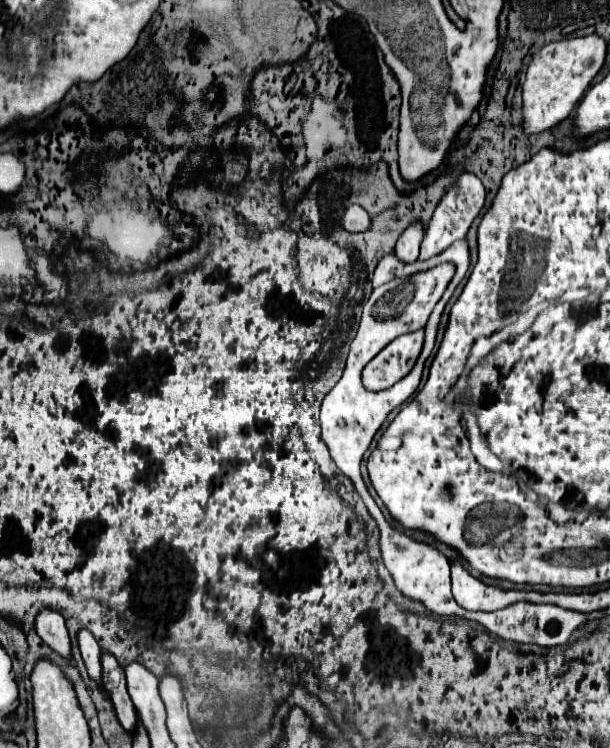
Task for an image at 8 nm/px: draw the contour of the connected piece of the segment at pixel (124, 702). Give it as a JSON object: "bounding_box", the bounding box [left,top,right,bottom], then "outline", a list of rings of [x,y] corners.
{"bounding_box":[100,652,138,732],"outline":[[[102,652],[100,660],[102,660],[102,688],[108,696],[108,700],[112,702],[124,730],[134,732],[138,714],[136,714],[136,708],[128,696],[124,668],[118,664],[114,654],[110,654],[110,652]]]}

